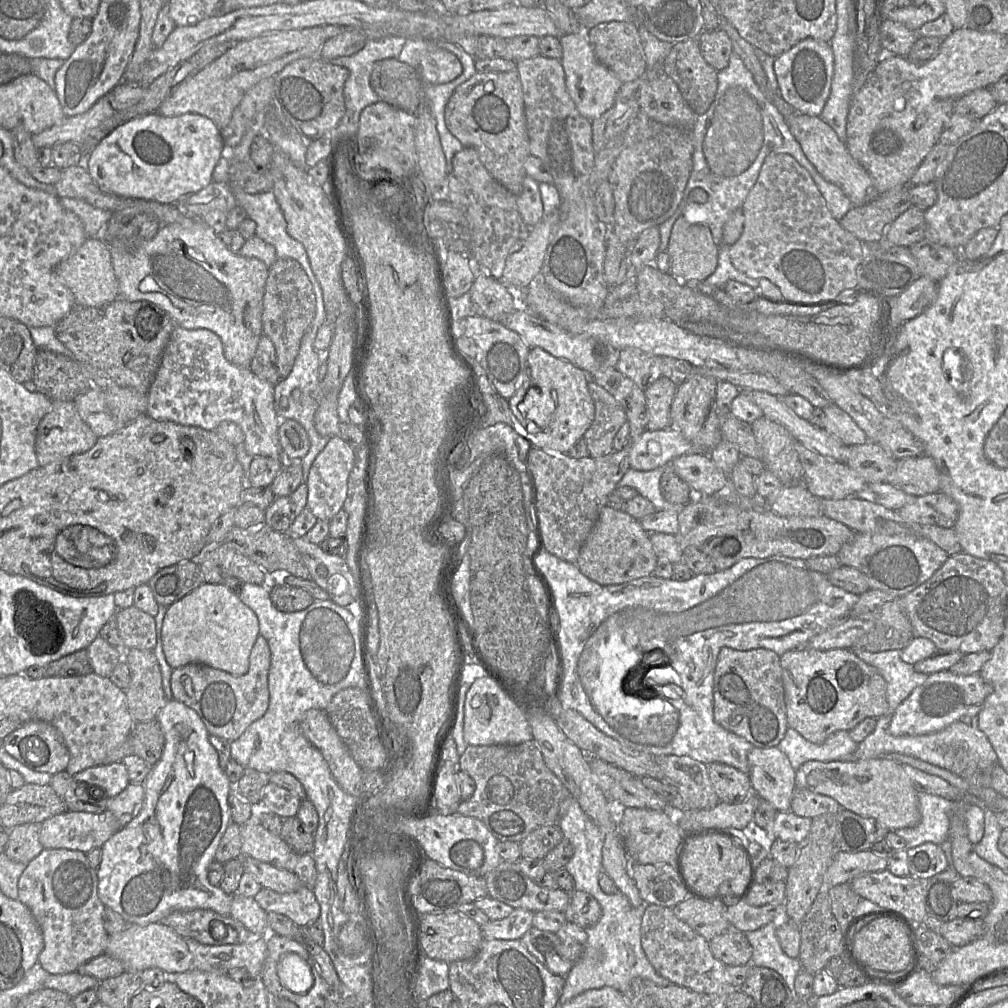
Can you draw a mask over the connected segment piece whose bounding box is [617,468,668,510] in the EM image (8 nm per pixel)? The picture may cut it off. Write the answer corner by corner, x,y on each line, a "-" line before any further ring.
630,468
623,475
617,486
634,488
639,495
652,502
656,510
665,509
668,503
660,489
662,474
663,468
648,471

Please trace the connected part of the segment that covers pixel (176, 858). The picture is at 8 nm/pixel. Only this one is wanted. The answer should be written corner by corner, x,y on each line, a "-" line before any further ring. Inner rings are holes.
171,699
159,709
155,720
164,734
164,747
158,762
153,765
147,775
144,786
144,801
138,815
128,824
121,827
101,846
101,862
97,868
98,896
106,907
111,908
123,917
127,925
148,925
158,923
175,911
190,911
195,909
213,910
222,916
230,916
233,895
227,894
219,886
213,886
208,880
208,866
215,860
215,852
219,841
228,825
231,823
228,807
228,796
233,791
233,785
229,782
218,763
218,755
208,741
208,731
197,713
183,703

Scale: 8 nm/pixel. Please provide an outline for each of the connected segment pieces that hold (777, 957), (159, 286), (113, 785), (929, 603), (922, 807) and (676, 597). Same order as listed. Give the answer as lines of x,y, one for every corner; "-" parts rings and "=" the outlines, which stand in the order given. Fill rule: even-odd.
773,921
755,931
745,935
753,948
751,965
774,970
783,977
791,991
801,968
798,958
787,956
776,936
779,921
=
186,218
183,219
180,223
173,223
167,226
163,226
154,238
145,242
133,252
127,252
114,248
109,248
109,252
112,258
114,272
118,281
117,299
126,300
129,302
148,301
165,310
171,316
177,327
188,330
208,329
213,331
220,338
223,345
224,356
231,364
247,368
250,367
259,340
263,335
263,297
269,269
264,262
256,258
248,258
241,256
240,254
232,253
225,246
220,237
214,233
213,229
205,223
203,218
=
120,762
89,767
73,775
79,787
93,789
99,798
113,798
130,783
128,771
=
964,552
950,555
947,561
923,584
902,597
902,605
915,637
931,640
938,651
958,651
964,655
991,651
1001,639
1007,609
1007,589
1001,568
993,561
=
918,792
920,821
913,827
893,830
906,843
907,849
926,842
942,844
947,841
950,817
959,802
943,797
=
546,549
537,557
536,563
549,581
556,598
556,612
553,622
556,626
557,645
563,660
563,675
559,691
557,692
562,706
575,710
598,730
626,747
649,753
652,756
688,756
706,765
723,763
746,774
749,773
748,754
755,746
743,737
726,730
714,719
714,675
720,650
723,647
740,651
765,648
781,656
789,650
806,647
806,644
813,636
847,617
859,597
859,595
833,585
828,580
827,574
812,570
805,560
782,555
773,555
767,558
744,558
725,570
717,570
712,574
696,574
686,581
678,581
673,578
665,579
651,574
624,584
607,586
590,580
580,571
575,563
564,561
-
659,652
665,653
667,662
671,662
671,668
676,672
676,677
657,677
657,690
653,691
653,688
647,685
645,677
653,668
664,667
667,664
666,661
662,661
657,665
-
676,652
677,659
671,659
670,654
-
646,657
655,661
656,666
653,666
651,669
646,668
642,663
642,660
-
658,679
674,680
669,684
668,691
659,694

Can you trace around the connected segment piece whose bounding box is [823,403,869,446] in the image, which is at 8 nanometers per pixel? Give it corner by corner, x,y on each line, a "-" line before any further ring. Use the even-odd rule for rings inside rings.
835,403
823,408
824,430
841,440
847,446
862,445
869,441
865,432

